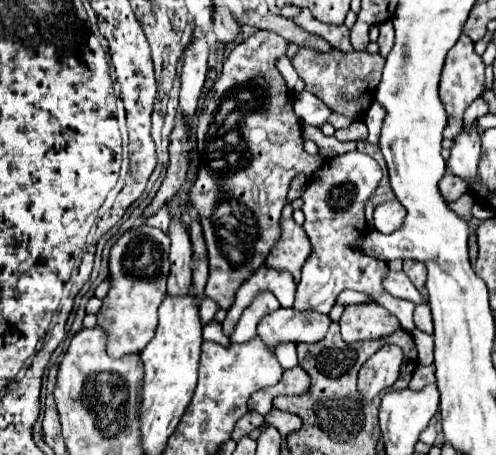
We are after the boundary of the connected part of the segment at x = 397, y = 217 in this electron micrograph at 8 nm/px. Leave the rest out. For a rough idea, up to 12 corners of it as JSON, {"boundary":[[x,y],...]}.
{"boundary":[[398,200],[376,206],[374,226],[382,234],[404,222]]}

